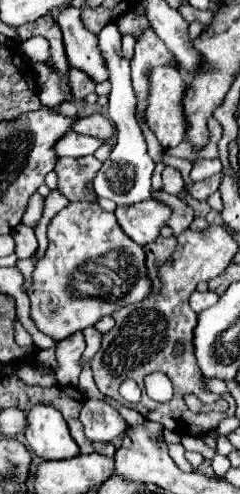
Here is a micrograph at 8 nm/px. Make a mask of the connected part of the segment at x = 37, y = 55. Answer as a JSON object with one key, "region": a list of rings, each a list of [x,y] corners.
{"region":[[[42,36],[30,38],[24,44],[20,44],[20,54],[22,54],[22,50],[30,62],[48,62],[50,60],[50,44]]]}

